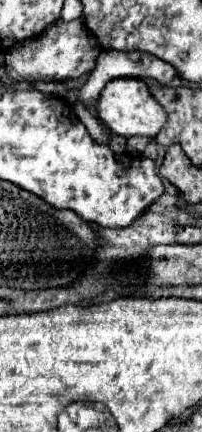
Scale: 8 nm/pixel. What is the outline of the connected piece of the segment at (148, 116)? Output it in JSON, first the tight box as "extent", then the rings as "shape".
{"extent":[97,78,167,138],"shape":[[[115,78],[115,80],[111,80],[105,86],[105,90],[101,92],[101,98],[97,104],[97,114],[111,128],[111,132],[121,134],[125,138],[131,138],[131,136],[155,138],[167,122],[165,108],[153,98],[149,84],[139,80],[139,78]]]}

